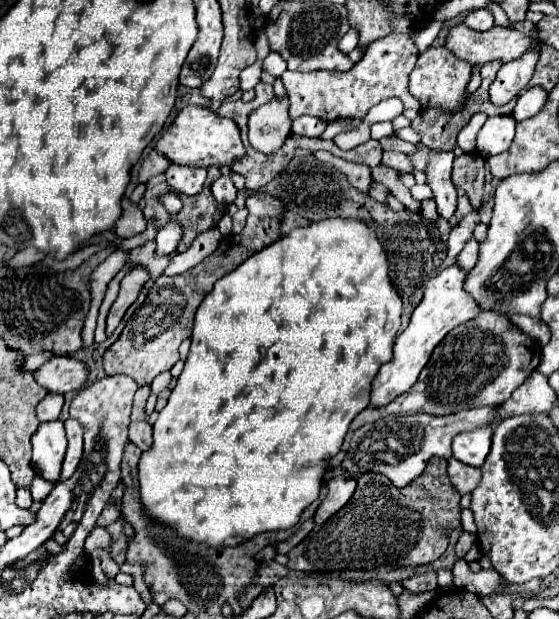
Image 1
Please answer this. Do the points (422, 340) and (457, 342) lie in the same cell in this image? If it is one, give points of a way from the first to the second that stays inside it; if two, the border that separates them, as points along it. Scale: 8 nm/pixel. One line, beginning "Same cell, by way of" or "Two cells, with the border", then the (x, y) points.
Two cells, with the border (407, 393), (419, 379), (437, 344), (440, 344), (441, 340), (456, 327), (465, 325), (482, 311)

